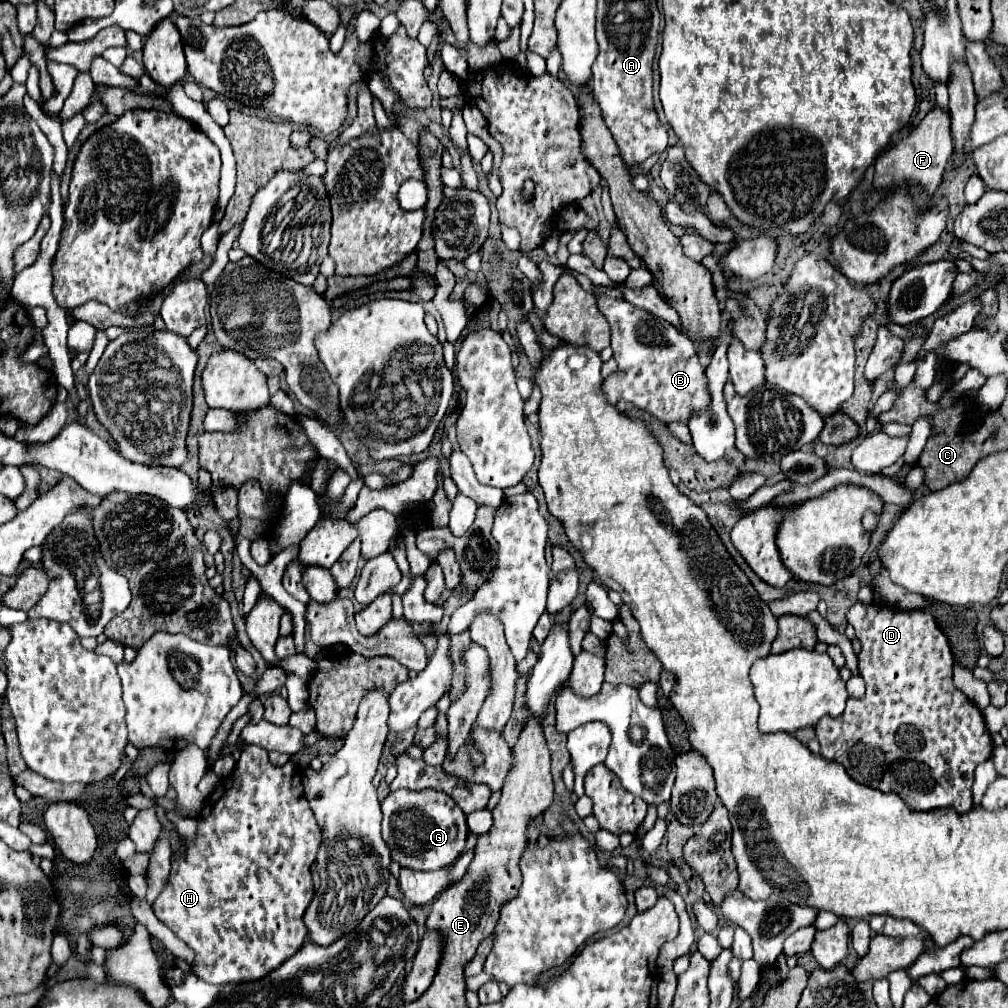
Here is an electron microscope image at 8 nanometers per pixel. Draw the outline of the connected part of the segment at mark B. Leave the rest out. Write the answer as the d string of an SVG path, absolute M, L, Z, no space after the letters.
M598 297L598 307L608 319L612 351L618 363L618 371L614 371L602 383L602 391L608 403L618 405L622 399L638 409L648 411L664 425L688 425L696 411L708 409L712 405L706 369L698 359L696 345L688 337L684 337L670 323L634 307L624 299Z

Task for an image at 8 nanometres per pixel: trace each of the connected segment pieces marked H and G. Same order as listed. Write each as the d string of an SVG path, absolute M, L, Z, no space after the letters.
M250 745L242 751L240 761L236 763L236 769L230 777L222 779L222 783L218 785L220 791L214 791L204 807L202 807L202 815L198 817L198 835L192 843L186 843L186 857L182 859L174 859L172 861L172 871L170 871L170 879L168 885L164 887L164 891L158 895L158 899L154 901L152 909L154 915L166 925L170 927L178 939L182 939L188 947L192 947L196 951L196 963L194 963L194 973L198 973L204 981L212 983L212 985L222 985L222 983L248 983L248 981L258 981L262 977L266 977L270 971L274 971L276 967L280 967L286 959L290 959L306 941L306 927L302 923L302 915L306 911L306 907L312 901L314 895L314 885L312 885L312 875L310 875L310 867L316 861L316 853L320 849L322 843L322 833L320 827L314 819L314 813L310 811L310 805L304 797L302 791L302 773L296 765L286 763L282 767L274 767L268 763L268 753L262 747Z
M392 791L382 801L382 837L388 843L390 859L398 861L400 867L412 871L438 871L452 865L464 851L468 825L462 809L442 791Z

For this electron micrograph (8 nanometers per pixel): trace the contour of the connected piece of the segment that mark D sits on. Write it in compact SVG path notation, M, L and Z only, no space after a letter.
M856 603L850 611L848 611L848 623L856 629L856 637L862 645L862 651L858 655L860 659L860 675L866 681L866 695L862 701L854 701L850 699L850 703L846 705L846 711L838 717L838 719L822 719L822 723L818 723L816 729L816 739L820 741L820 753L824 755L824 759L828 761L836 761L840 765L846 767L848 775L858 781L860 785L878 789L878 791L890 791L896 793L898 797L904 799L904 803L912 809L912 811L936 811L936 809L954 809L958 815L964 815L972 809L972 783L974 783L974 769L976 765L984 763L990 759L994 743L992 743L992 735L986 729L984 717L980 713L980 709L958 689L954 689L952 685L952 653L950 653L950 645L944 637L944 633L938 629L934 617L930 613L924 611L894 611L894 607L886 607L886 605L864 605L864 603Z

